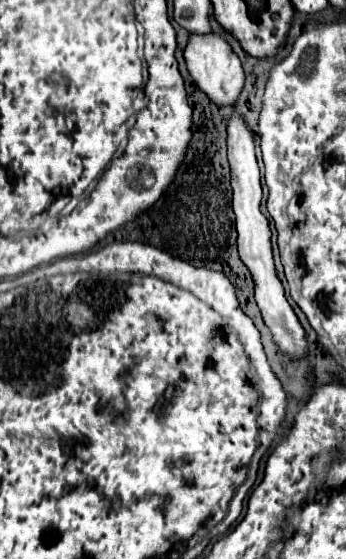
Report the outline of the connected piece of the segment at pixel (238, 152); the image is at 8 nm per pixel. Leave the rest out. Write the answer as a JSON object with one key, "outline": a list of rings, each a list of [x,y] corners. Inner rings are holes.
{"outline":[[[234,115],[228,123],[228,161],[232,169],[232,189],[234,189],[234,199],[232,207],[236,213],[236,229],[238,229],[238,251],[252,271],[254,283],[256,283],[256,303],[262,311],[262,317],[266,325],[270,327],[274,335],[274,343],[286,351],[290,357],[304,357],[306,353],[306,339],[304,339],[304,329],[294,315],[290,303],[284,297],[284,287],[276,277],[274,261],[272,261],[272,247],[270,247],[270,229],[268,221],[260,211],[260,199],[262,199],[262,187],[260,187],[260,171],[256,165],[256,153],[254,153],[254,135],[244,123],[240,115]]]}

